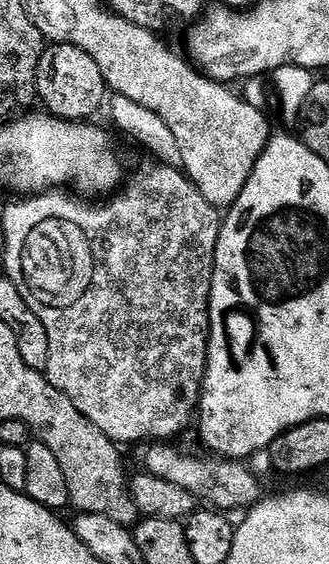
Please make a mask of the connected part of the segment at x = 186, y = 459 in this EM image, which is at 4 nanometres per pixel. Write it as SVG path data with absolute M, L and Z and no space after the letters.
M155 442L143 456L142 467L150 476L163 478L165 482L173 482L173 486L181 486L195 496L196 501L208 500L212 509L224 514L235 514L238 508L250 510L259 503L260 477L255 476L243 460L232 460L218 454L194 456L191 452L178 452L171 442Z

